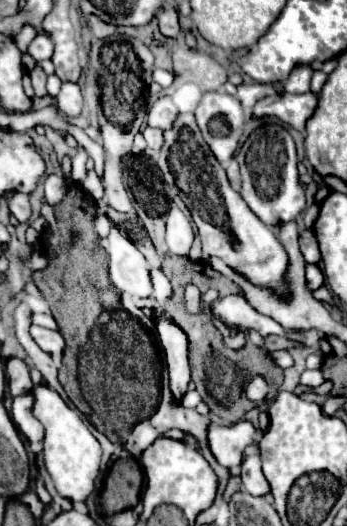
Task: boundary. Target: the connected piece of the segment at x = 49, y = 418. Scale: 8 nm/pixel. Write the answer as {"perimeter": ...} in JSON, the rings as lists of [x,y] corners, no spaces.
{"perimeter":[[[41,382],[31,392],[35,398],[33,414],[45,426],[45,442],[43,442],[45,468],[47,468],[49,476],[53,478],[57,492],[63,498],[69,498],[73,502],[85,502],[85,498],[95,488],[95,478],[99,474],[101,444],[89,432],[89,428],[79,418],[79,414],[73,408],[69,408],[67,402],[51,386]]]}

